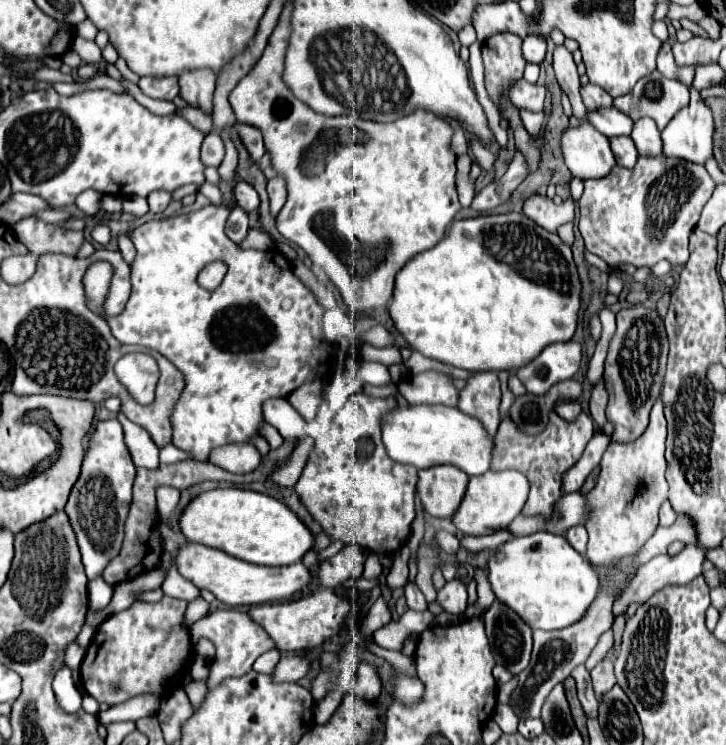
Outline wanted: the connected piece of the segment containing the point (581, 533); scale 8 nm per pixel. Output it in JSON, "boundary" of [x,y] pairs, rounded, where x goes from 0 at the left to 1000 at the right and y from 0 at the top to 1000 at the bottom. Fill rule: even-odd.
{"boundary":[[[800,705],[784,707],[781,715],[778,715],[778,723],[784,726],[787,734],[792,734],[795,742],[806,745],[806,740],[809,740],[809,713],[806,713],[806,707],[800,707]]]}

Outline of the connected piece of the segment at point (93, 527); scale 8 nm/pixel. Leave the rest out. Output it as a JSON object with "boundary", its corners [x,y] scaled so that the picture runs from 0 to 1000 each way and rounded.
{"boundary":[[[161,562],[134,565],[123,589],[123,600],[117,605],[117,616],[112,621],[112,638],[101,651],[101,659],[90,678],[90,689],[101,702],[101,713],[106,718],[112,740],[112,753],[123,777],[136,774],[145,758],[167,737],[172,718],[172,697],[180,678],[183,643],[186,624],[169,592],[167,568]]]}

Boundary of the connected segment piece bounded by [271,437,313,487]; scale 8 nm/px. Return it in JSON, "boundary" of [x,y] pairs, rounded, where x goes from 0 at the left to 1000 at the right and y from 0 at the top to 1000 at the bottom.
{"boundary":[[[428,587],[415,589],[415,592],[409,595],[406,605],[401,608],[398,619],[395,619],[390,627],[384,627],[384,630],[373,638],[373,643],[376,643],[379,648],[393,651],[393,654],[404,654],[404,651],[412,646],[415,632],[417,632],[420,621],[423,621],[428,605],[431,605],[431,589],[428,589]]]}

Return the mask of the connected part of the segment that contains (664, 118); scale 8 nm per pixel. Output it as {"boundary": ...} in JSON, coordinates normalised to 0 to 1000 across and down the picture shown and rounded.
{"boundary":[[[899,95],[897,101],[880,106],[869,125],[844,133],[844,141],[869,160],[897,157],[908,173],[916,173],[916,168],[927,160],[927,154],[933,154],[933,149],[938,149],[938,144],[944,144],[944,138],[949,138],[949,119],[935,109],[913,103],[908,95]]]}

